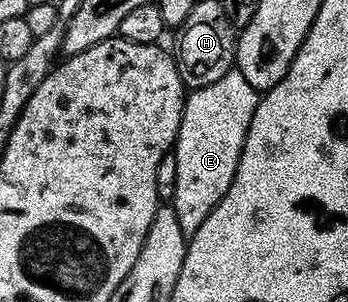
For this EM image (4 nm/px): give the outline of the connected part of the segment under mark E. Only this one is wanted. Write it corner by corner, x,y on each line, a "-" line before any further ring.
235,67
225,75
221,75
217,83
209,83
209,87
192,89
186,94
179,138
173,146
177,159
177,183
173,204
177,211
177,223
181,223
181,231
188,239
195,234
197,227
201,227
201,223
205,223
205,219
209,219
209,211
213,211
213,207
221,203
225,191
229,191
233,183
233,175
237,171
237,163
241,159
245,135
249,131
253,111
257,111
260,96
260,90
251,86
249,79
245,79
245,75
241,75

